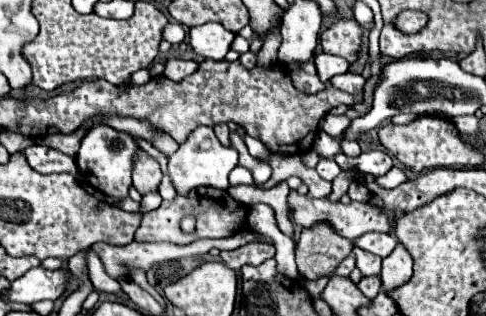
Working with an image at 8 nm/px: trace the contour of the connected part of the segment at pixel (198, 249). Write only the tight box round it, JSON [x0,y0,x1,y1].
[93,231,273,279]

